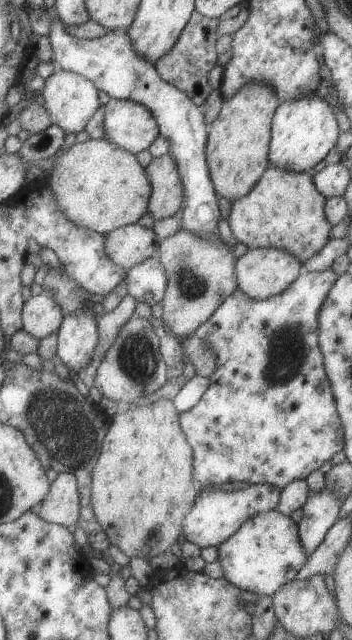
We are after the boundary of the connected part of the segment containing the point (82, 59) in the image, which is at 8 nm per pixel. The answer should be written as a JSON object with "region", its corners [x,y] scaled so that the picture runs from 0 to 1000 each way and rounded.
{"region":[[[153,27],[145,34],[142,67],[151,77],[151,94],[176,109],[205,111],[256,123],[278,141],[301,144],[313,155],[352,155],[415,166],[438,180],[452,197],[452,213],[480,222],[480,242],[491,247],[511,277],[520,309],[506,342],[514,356],[545,366],[619,369],[622,333],[619,311],[582,248],[582,225],[591,197],[577,177],[537,156],[534,150],[497,134],[469,130],[443,108],[378,78],[361,52],[347,55],[307,48],[295,56],[270,61],[224,61],[188,50],[185,34]]]}

